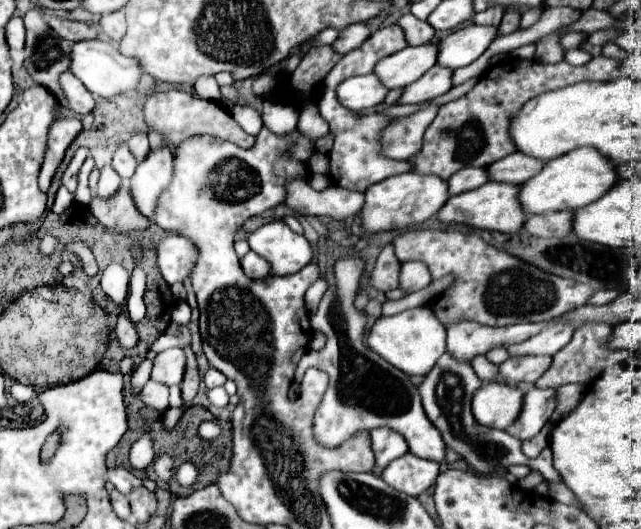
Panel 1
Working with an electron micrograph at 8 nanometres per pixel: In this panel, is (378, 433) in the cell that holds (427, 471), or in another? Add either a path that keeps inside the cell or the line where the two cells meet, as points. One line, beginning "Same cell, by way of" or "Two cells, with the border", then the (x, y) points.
Two cells, with the border (380, 476), (383, 473), (383, 470), (385, 470), (385, 468), (393, 460), (396, 460), (397, 458), (404, 456), (405, 454), (407, 454), (408, 451)

